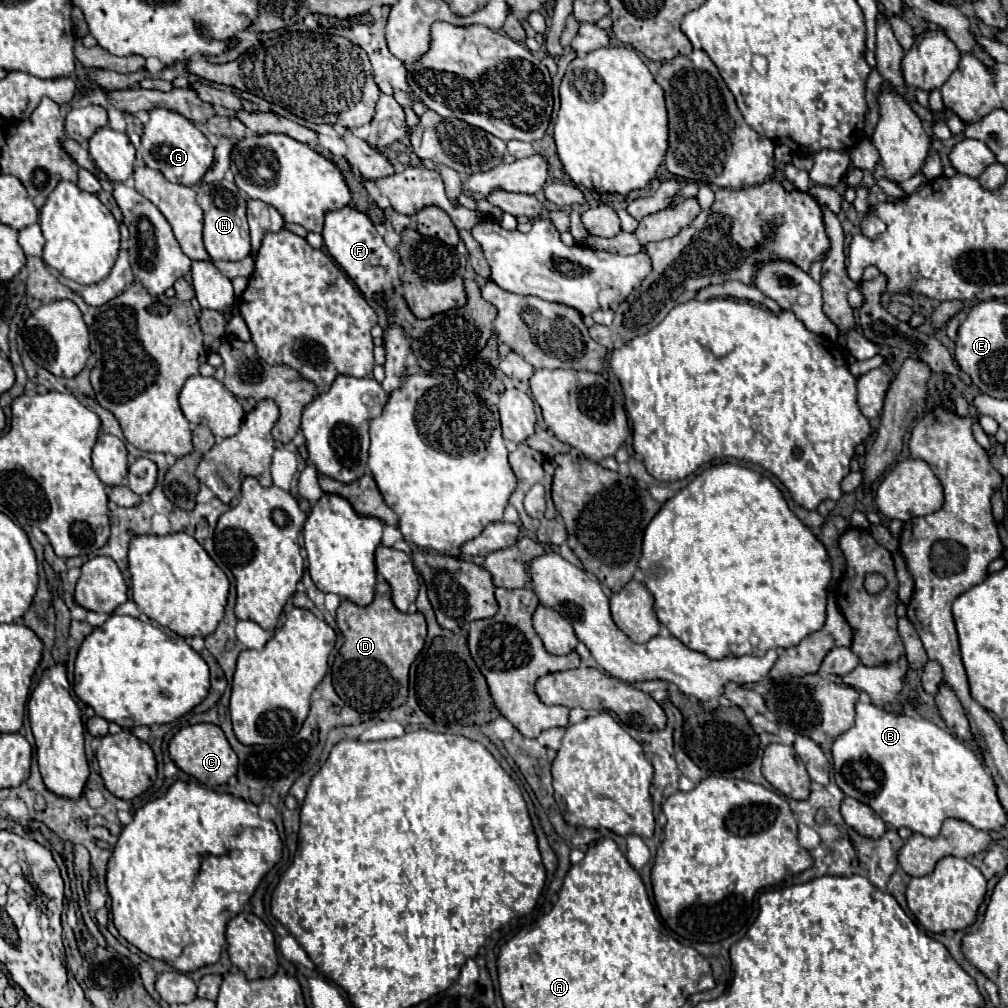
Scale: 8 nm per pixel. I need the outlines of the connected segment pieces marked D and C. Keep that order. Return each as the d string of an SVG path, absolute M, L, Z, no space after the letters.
M378 582L372 604L358 606L350 600L342 600L336 624L344 634L344 646L332 664L332 678L338 696L364 714L402 706L408 696L408 670L426 640L424 616L420 612L400 612L392 604L388 582Z
M194 724L194 726L182 728L170 740L168 750L170 750L170 756L172 756L174 764L180 770L184 770L186 774L194 776L200 784L204 784L208 788L216 788L216 786L226 784L228 778L234 776L236 770L238 770L238 756L230 748L222 728L216 726L216 724Z

